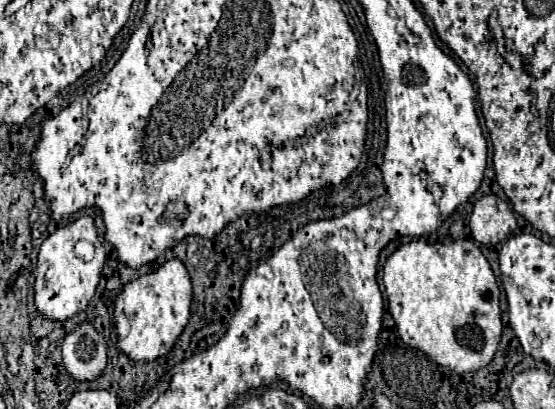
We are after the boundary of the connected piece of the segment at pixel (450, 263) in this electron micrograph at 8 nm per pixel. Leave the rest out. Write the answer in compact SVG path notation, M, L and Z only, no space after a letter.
M412 239L408 243L402 243L386 259L382 271L388 307L404 343L408 343L418 351L424 351L438 365L450 369L452 373L474 371L486 367L492 361L502 333L500 307L498 307L500 289L496 285L496 277L486 257L482 255L482 251L474 241L456 239L456 241L428 243L426 239Z

